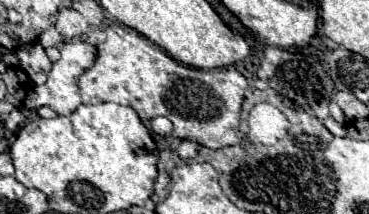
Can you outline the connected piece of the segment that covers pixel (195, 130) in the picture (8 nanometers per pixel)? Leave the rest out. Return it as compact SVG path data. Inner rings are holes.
M122 25L106 27L106 41L96 47L94 63L78 77L78 89L82 103L114 101L118 105L132 107L142 121L164 115L172 121L172 137L188 139L198 145L220 149L226 145L238 145L240 111L246 93L246 77L236 69L212 69L202 71L186 67L134 29Z

